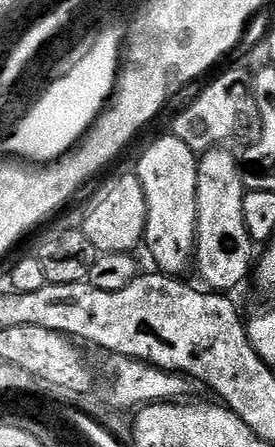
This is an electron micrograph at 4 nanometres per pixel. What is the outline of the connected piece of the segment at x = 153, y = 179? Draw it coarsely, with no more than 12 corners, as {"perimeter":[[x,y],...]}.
{"perimeter":[[173,135],[142,153],[145,248],[182,275],[196,243],[199,154]]}

